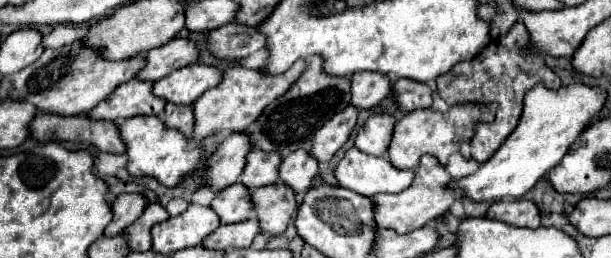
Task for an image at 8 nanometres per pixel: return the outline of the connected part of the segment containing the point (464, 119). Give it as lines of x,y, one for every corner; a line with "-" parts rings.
472,102
452,106
446,112
430,110
430,108
408,112
394,126
392,144
388,148
390,160
396,168
402,168
402,170
404,168
416,168
420,156
424,156
424,154
432,154
440,160
440,164
446,164
448,156
458,152
462,142
470,142
470,138
476,132
476,124
478,122
490,122
490,120
494,120
494,110
486,104
472,104

